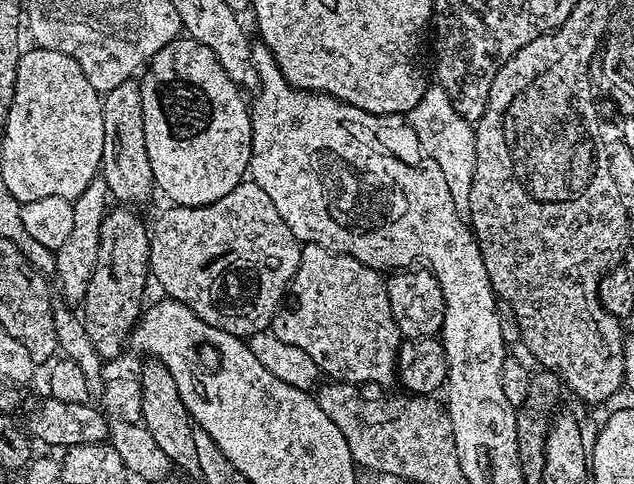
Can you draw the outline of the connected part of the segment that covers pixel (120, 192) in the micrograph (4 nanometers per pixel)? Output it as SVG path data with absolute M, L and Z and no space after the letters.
M134 78L124 80L124 84L116 84L116 88L105 91L102 99L102 115L104 116L104 156L100 176L106 181L111 195L122 204L146 202L156 187L152 176L152 164L148 164L148 144L144 144L144 104L139 83Z

